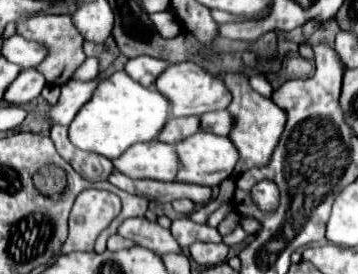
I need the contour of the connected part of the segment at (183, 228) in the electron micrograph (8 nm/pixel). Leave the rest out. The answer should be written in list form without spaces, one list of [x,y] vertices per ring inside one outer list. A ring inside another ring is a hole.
[[[180,218],[172,222],[172,236],[186,250],[194,242],[222,242],[222,236],[216,228],[208,224],[194,224],[190,218]]]

